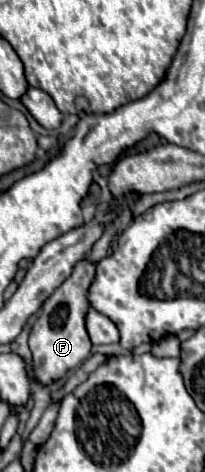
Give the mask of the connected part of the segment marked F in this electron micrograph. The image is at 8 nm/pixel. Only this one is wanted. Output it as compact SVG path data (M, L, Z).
M85 257L75 263L73 273L61 283L61 287L43 303L41 315L29 333L29 347L33 351L33 373L39 383L51 383L63 377L69 369L77 367L89 357L91 341L85 329L85 317L89 311L89 287L95 279L97 263Z

